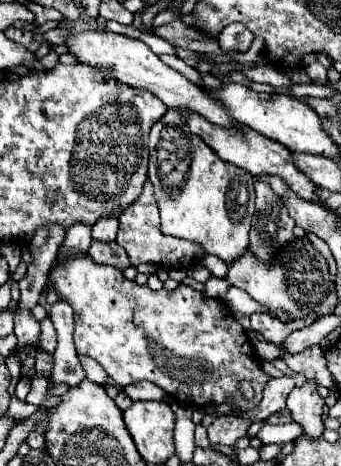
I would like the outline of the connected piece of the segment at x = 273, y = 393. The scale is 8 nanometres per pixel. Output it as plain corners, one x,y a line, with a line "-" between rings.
282,376
282,378
272,378
262,394
262,402
258,408
252,408
250,412
244,412
242,416
248,420
266,420
270,414
282,412
286,408
286,396
294,388
294,378
292,376

